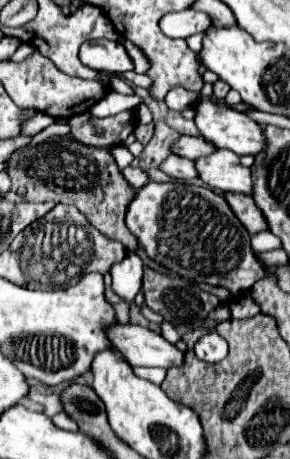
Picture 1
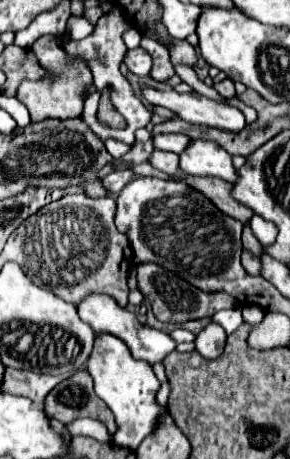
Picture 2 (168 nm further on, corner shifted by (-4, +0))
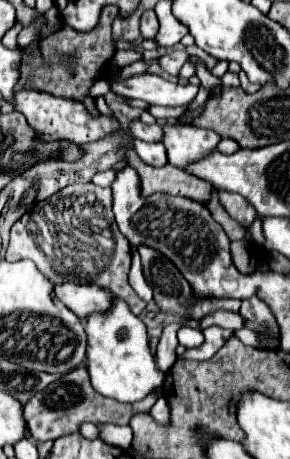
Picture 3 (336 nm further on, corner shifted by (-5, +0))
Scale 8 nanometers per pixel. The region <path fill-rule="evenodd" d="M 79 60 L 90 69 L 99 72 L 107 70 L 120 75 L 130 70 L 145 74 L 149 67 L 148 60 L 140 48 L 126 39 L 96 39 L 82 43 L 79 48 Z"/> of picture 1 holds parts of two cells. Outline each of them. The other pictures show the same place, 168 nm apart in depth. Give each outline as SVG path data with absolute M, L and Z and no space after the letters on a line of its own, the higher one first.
M96 39L82 43L79 48L79 60L82 65L99 72L107 70L121 75L134 68L133 60L126 53L121 40Z
M122 39L121 43L124 49L126 49L126 53L128 53L133 60L133 71L137 74L145 74L148 71L149 63L144 53L140 51L138 46L130 42L130 40Z

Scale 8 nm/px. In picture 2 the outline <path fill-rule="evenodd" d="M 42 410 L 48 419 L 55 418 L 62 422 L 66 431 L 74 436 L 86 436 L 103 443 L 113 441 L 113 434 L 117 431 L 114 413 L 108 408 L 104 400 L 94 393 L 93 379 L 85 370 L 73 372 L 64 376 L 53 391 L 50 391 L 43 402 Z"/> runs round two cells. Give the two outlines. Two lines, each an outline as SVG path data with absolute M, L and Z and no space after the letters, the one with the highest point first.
M85 370L64 376L63 381L46 396L42 410L48 419L55 418L64 426L79 418L89 417L105 424L110 435L118 428L114 413L94 393L93 379Z
M79 418L65 427L72 437L86 436L103 443L113 441L113 435L110 435L110 432L107 431L107 426L94 418Z

